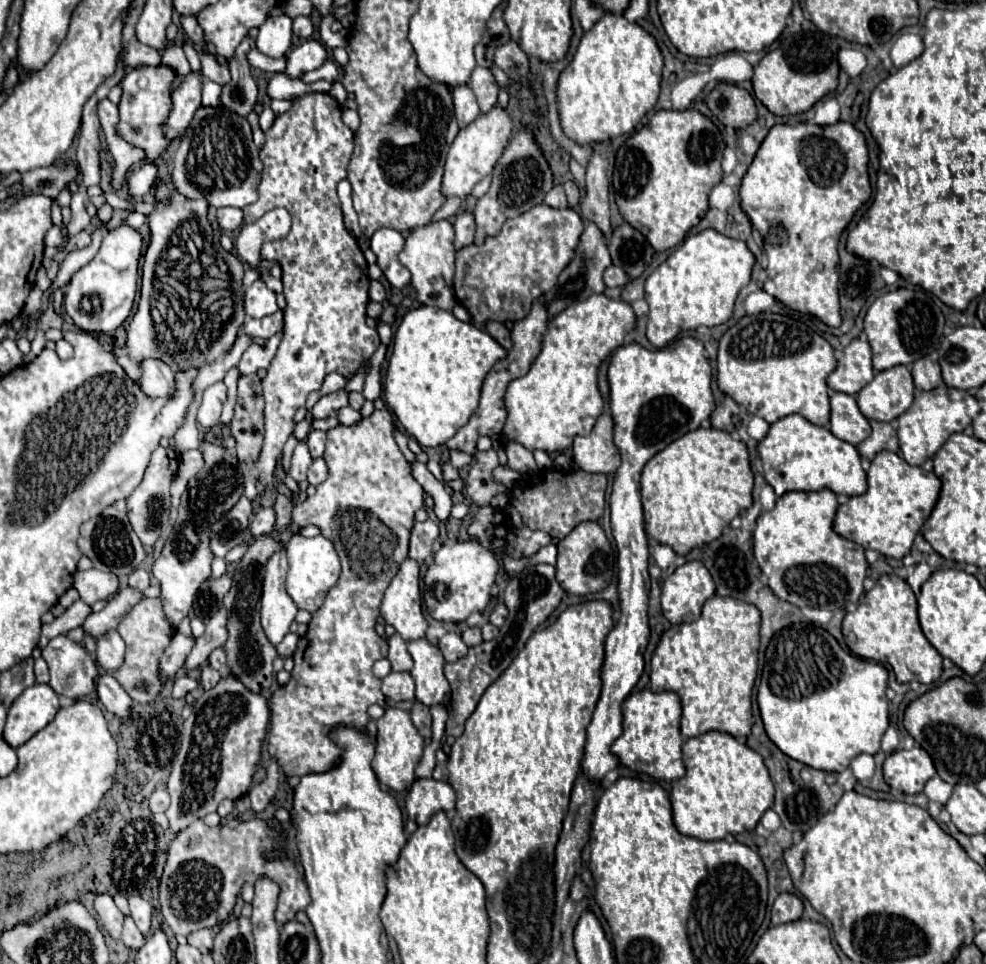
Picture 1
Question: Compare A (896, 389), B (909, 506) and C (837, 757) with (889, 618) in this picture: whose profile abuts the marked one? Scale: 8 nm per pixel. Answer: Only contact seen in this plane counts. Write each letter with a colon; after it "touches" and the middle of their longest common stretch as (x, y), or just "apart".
A: apart
B: apart
C: touches (867, 658)

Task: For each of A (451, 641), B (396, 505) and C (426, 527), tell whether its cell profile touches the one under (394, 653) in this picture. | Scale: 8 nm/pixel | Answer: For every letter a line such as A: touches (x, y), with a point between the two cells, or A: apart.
A: apart
B: touches (388, 648)
C: apart

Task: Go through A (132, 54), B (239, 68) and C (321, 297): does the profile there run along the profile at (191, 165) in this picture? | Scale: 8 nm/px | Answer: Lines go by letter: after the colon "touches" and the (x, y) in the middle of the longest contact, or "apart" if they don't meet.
A: apart
B: touches (233, 110)
C: touches (260, 180)

